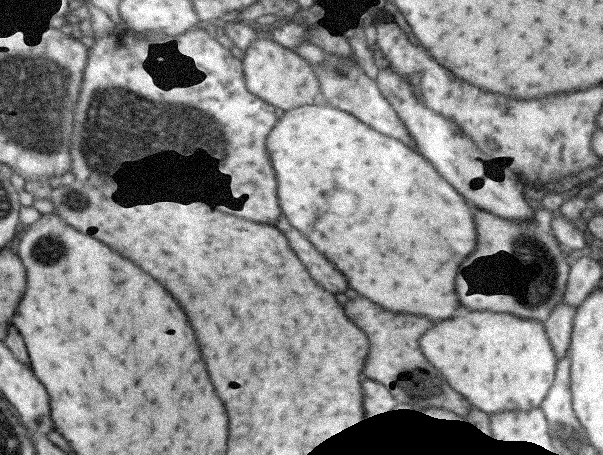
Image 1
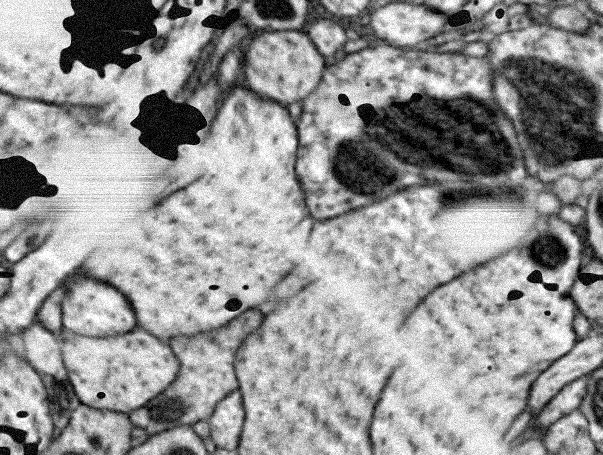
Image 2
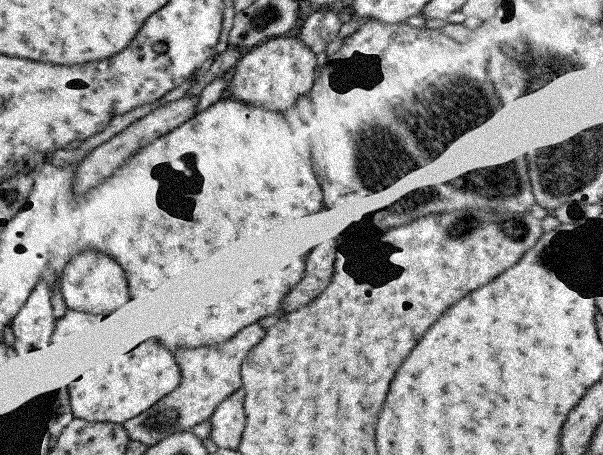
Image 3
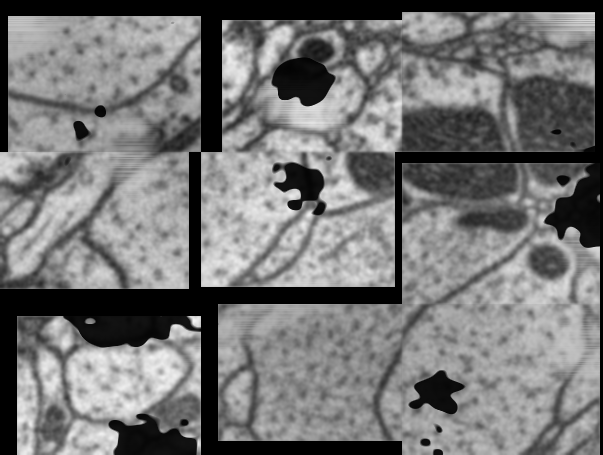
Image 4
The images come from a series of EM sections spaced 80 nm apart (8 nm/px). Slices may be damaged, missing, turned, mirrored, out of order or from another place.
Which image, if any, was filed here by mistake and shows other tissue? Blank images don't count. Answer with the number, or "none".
none

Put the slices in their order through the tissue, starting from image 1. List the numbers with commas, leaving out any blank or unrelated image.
1, 4, 2, 3

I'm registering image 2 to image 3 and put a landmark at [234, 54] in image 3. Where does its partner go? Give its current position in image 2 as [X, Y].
[238, 35]

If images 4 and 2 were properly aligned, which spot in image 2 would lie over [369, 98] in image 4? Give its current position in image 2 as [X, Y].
[331, 74]

